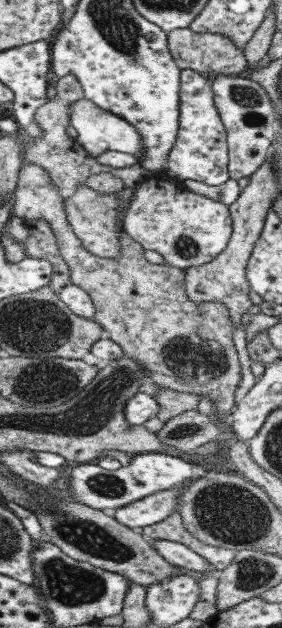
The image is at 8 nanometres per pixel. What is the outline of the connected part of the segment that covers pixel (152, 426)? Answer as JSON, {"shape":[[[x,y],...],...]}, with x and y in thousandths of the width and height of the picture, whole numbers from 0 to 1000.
{"shape":[[[585,616],[550,623],[539,632],[560,643],[557,656],[504,675],[535,688],[560,686],[603,666],[688,653],[709,637],[695,627],[617,623]]]}

